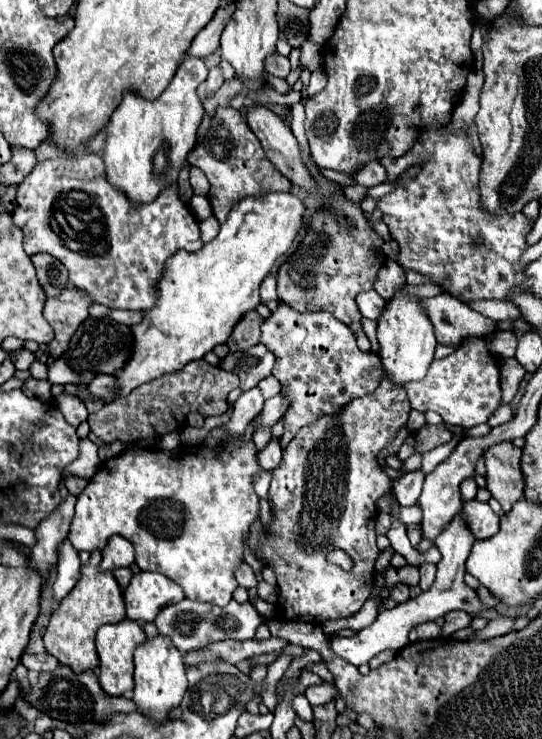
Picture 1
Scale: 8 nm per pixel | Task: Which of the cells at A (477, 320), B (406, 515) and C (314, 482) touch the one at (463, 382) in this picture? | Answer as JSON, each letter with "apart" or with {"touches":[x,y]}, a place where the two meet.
{"A":{"touches":[478,335]},"B":"apart","C":{"touches":[407,397]}}

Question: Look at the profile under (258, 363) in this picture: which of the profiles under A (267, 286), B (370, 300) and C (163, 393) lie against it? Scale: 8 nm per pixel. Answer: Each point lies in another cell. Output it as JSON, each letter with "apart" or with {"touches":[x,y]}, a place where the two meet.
{"A":"apart","B":"apart","C":{"touches":[231,372]}}

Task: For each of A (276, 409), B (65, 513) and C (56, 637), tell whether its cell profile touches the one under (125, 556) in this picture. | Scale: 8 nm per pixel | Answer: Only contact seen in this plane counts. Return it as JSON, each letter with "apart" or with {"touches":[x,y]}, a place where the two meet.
{"A":"apart","B":"apart","C":{"touches":[100,562]}}

